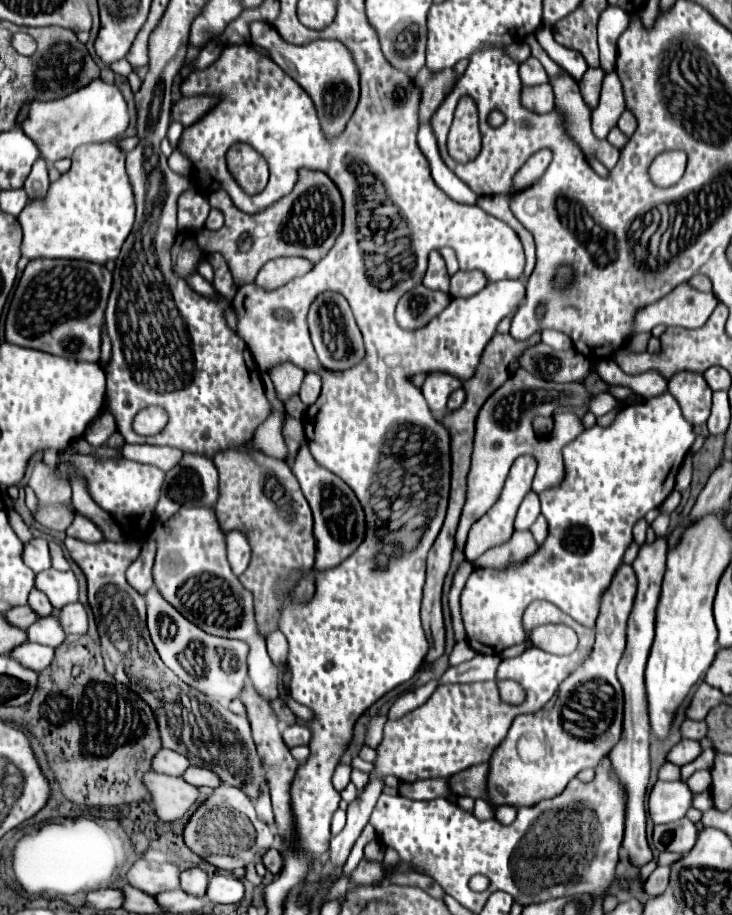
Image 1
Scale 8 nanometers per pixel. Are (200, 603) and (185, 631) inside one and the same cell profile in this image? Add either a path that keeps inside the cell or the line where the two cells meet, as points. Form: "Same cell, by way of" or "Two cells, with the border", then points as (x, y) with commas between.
Two cells, with the border (170, 603), (177, 611), (180, 611), (184, 618), (187, 618), (192, 624), (196, 624), (204, 632), (214, 636)

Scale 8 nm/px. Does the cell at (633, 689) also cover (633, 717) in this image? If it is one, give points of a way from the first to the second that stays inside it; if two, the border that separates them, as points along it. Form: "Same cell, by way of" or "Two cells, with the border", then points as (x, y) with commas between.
Same cell, by way of (635, 703)

